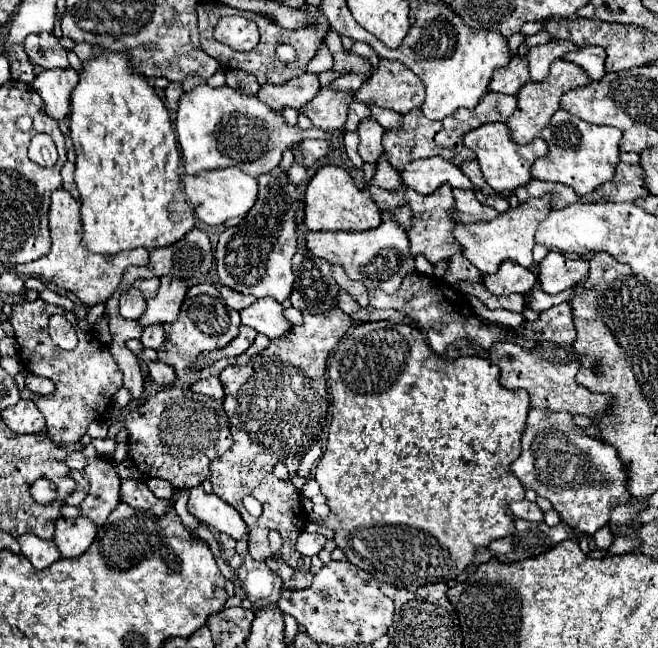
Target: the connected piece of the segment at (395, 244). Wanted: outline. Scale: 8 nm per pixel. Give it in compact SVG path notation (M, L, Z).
M384 220L378 228L364 232L306 230L306 248L318 258L342 266L348 278L364 282L366 288L382 288L388 294L392 294L392 290L398 290L404 274L416 272L414 258L408 250L408 236L392 220Z

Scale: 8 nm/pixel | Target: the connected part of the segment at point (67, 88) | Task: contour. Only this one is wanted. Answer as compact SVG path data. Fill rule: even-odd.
M44 70L32 82L32 88L40 94L44 102L44 114L48 118L62 122L70 114L70 94L78 82L78 74L68 70Z

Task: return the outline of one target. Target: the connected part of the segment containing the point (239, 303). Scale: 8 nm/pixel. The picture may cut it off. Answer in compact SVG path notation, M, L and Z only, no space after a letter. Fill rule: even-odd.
M222 286L222 288L220 288L220 292L222 292L224 302L226 302L230 308L234 308L234 310L244 310L244 308L248 308L250 304L254 304L254 302L256 302L256 298L254 298L254 296L246 296L246 294L234 292L234 290L226 288L226 286Z

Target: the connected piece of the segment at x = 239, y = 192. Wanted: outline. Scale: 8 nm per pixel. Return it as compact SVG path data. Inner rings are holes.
M224 168L224 170L202 170L198 174L182 174L182 186L196 210L196 216L208 224L218 226L224 224L228 218L244 216L254 206L258 198L258 182L250 178L240 168Z

